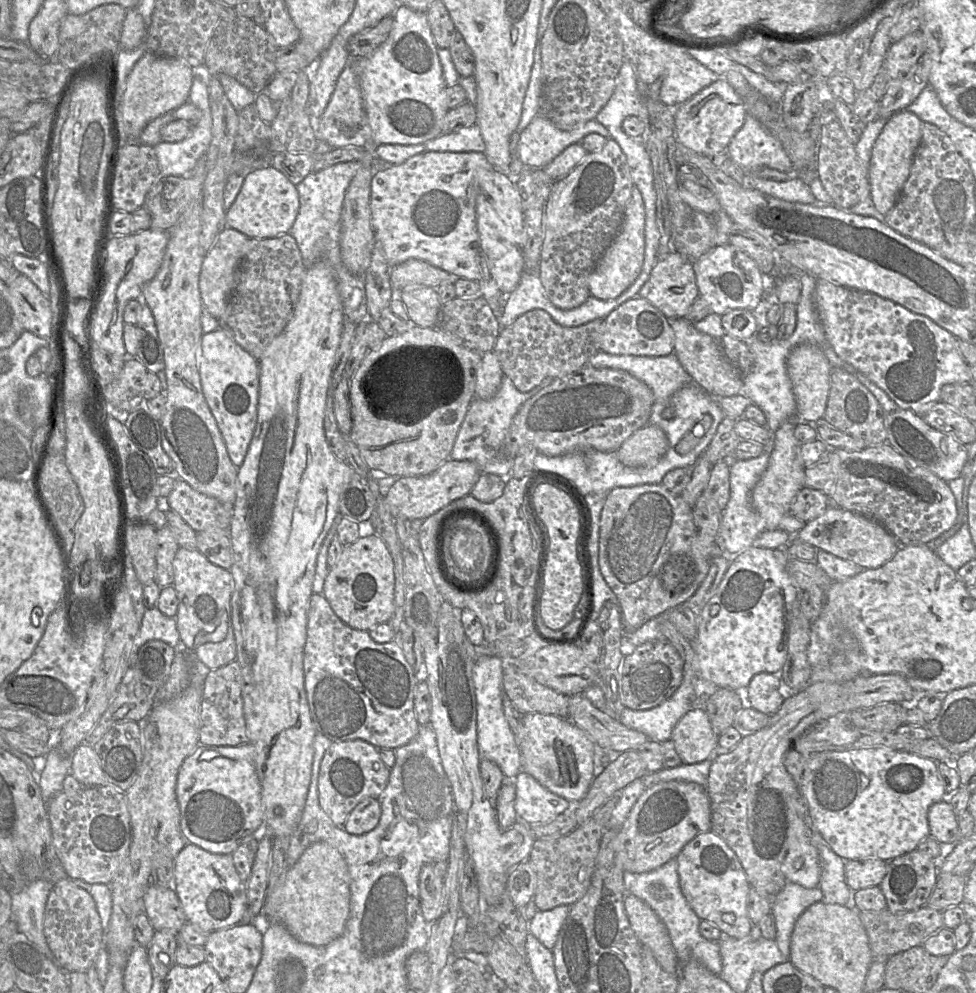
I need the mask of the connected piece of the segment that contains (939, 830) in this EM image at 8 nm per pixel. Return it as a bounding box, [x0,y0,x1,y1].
[928,800,960,843]

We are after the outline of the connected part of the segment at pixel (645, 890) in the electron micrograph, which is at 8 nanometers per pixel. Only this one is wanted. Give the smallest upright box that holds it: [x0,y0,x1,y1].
[623,859,722,975]

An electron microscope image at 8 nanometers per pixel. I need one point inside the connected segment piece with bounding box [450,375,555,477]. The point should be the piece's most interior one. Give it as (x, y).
(481, 437)

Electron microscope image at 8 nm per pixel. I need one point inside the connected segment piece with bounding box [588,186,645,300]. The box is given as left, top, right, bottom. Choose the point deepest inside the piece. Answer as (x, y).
(621, 263)

